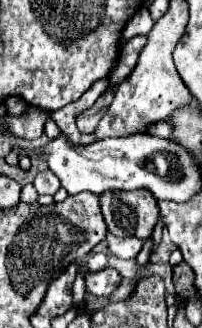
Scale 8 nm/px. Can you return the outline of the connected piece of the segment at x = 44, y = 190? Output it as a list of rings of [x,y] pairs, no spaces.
[[[43,171],[43,173],[39,173],[39,175],[35,177],[33,185],[35,185],[35,189],[37,189],[39,195],[55,195],[57,189],[61,187],[57,175],[51,173],[51,171]]]

